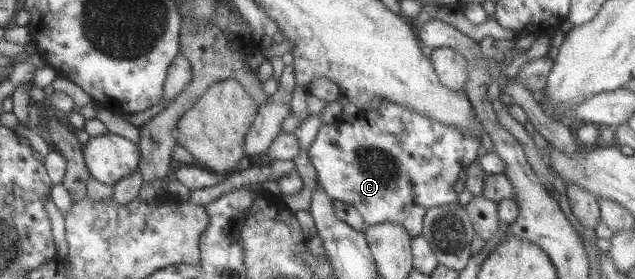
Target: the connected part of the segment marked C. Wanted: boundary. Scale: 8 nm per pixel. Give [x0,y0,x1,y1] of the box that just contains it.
[307,100,479,237]

